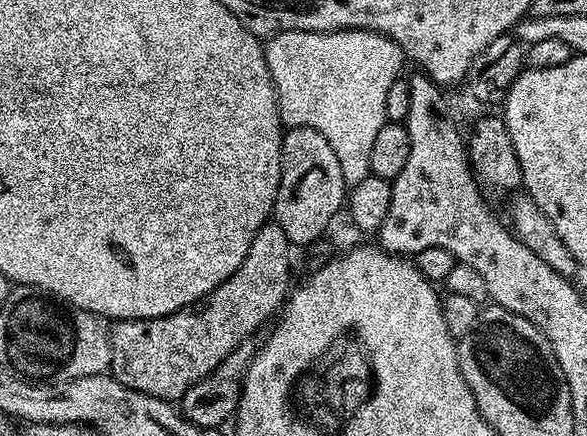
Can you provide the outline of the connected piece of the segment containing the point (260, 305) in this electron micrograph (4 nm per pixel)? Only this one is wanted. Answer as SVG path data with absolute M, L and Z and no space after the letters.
M268 223L253 235L253 243L249 247L249 255L225 279L225 283L218 285L209 295L205 295L200 301L188 305L186 309L178 309L164 317L150 317L149 319L137 319L136 321L115 321L111 325L111 367L110 374L125 387L133 391L141 391L145 395L153 395L162 401L178 402L180 397L189 391L205 375L209 375L243 341L254 338L255 332L280 312L281 306L289 296L292 288L291 281L291 241L281 231L281 227L274 223Z

